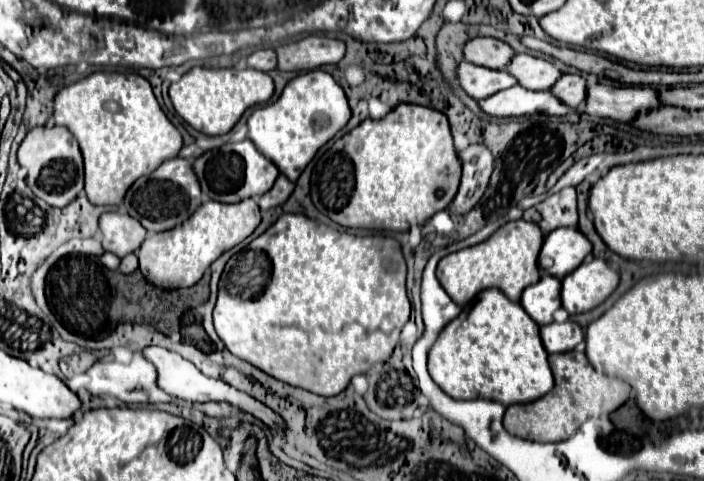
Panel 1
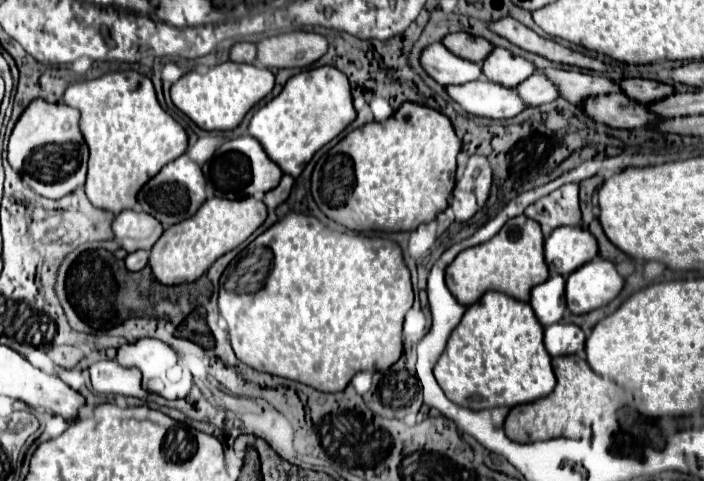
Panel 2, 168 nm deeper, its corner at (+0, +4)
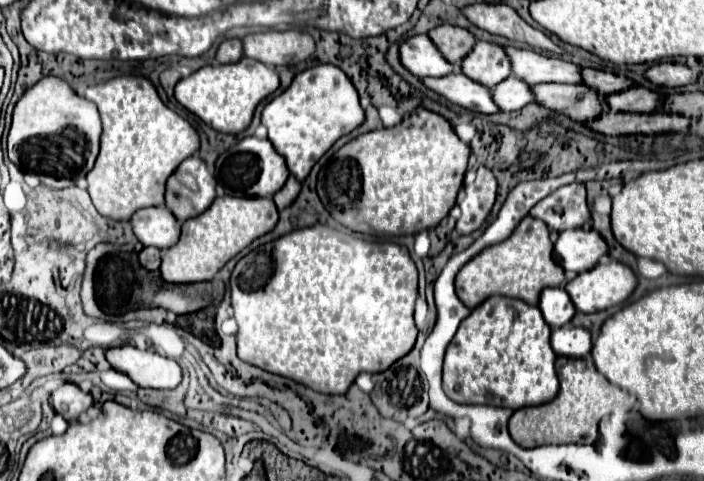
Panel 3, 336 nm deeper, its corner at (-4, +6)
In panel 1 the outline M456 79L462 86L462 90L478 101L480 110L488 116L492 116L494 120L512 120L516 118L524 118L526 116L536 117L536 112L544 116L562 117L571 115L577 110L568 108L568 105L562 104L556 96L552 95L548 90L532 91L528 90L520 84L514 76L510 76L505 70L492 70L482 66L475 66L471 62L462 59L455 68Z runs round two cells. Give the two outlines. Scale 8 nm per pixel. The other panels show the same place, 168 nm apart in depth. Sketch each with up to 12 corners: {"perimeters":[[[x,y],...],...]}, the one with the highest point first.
{"perimeters":[[[464,59],[455,75],[476,100],[511,88],[516,78],[505,70],[475,66]],[[516,83],[477,100],[494,120],[562,117],[577,110],[548,90]]]}

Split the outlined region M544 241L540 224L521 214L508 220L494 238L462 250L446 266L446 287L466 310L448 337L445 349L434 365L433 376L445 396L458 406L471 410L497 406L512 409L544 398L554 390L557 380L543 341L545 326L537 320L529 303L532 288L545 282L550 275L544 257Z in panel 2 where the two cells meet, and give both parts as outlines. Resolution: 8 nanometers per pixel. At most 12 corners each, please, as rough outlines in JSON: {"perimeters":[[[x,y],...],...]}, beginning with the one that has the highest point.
{"perimeters":[[[523,214],[456,255],[446,287],[465,307],[489,291],[529,303],[550,275]],[[486,292],[434,365],[471,410],[557,383],[530,303]]]}

